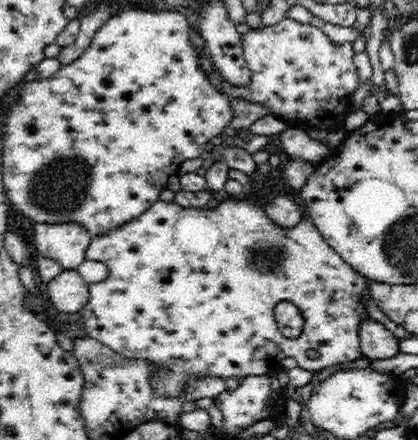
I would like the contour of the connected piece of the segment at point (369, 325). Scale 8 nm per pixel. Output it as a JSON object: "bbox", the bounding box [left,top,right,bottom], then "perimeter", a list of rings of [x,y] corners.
{"bbox":[359,319,399,359],"perimeter":[[[362,319],[359,327],[361,351],[366,357],[391,359],[399,353],[399,339],[393,332],[373,319]]]}

